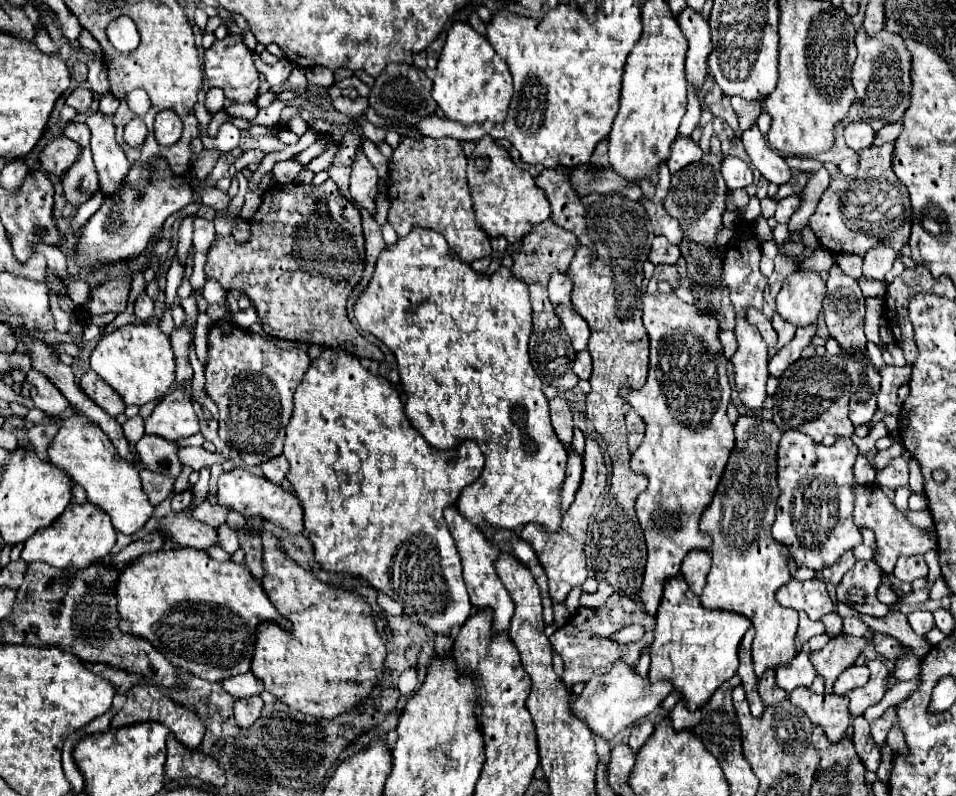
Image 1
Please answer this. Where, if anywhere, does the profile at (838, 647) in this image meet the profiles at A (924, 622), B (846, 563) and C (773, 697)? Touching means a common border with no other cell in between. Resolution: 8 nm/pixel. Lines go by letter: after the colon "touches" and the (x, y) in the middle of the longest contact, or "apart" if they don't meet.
A: apart
B: apart
C: apart

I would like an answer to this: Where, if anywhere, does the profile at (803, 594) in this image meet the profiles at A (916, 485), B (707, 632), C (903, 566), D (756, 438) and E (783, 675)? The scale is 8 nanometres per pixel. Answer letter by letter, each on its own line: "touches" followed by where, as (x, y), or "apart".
A: apart
B: apart
C: apart
D: touches (780, 603)
E: apart

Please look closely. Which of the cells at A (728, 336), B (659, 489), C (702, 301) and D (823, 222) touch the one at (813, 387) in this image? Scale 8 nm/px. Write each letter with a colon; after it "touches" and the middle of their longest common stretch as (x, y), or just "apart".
A: apart
B: apart
C: apart
D: apart

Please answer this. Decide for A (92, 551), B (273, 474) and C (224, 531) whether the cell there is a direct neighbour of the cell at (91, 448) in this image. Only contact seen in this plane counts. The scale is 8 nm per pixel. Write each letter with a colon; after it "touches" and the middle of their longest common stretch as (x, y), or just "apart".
A: touches (106, 512)
B: apart
C: apart

